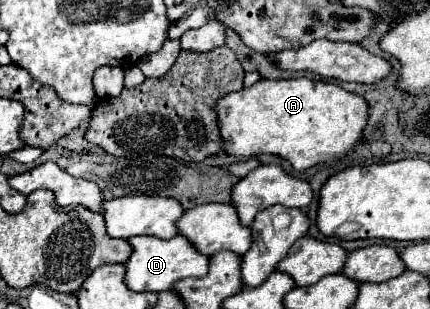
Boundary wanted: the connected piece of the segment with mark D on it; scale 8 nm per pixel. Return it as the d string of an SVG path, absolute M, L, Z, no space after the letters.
M177 235L173 239L157 239L157 237L131 237L133 253L127 265L127 285L133 291L167 291L185 277L205 277L209 273L209 257L199 253L187 237Z

